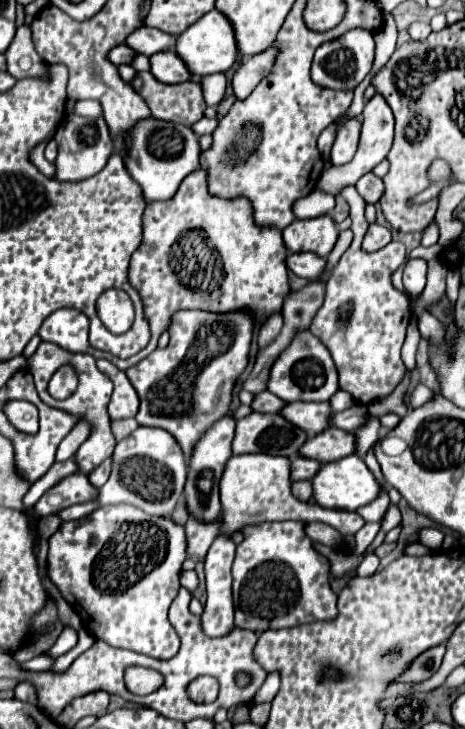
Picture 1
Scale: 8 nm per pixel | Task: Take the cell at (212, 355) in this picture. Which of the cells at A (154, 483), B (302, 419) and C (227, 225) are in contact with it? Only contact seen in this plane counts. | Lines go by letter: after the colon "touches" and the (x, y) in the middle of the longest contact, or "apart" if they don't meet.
A: touches (168, 433)
B: apart
C: touches (215, 312)

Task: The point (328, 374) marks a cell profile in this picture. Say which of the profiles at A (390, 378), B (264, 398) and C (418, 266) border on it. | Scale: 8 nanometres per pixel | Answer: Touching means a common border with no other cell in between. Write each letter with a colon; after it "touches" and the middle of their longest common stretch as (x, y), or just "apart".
A: touches (330, 355)
B: touches (275, 395)
C: apart

